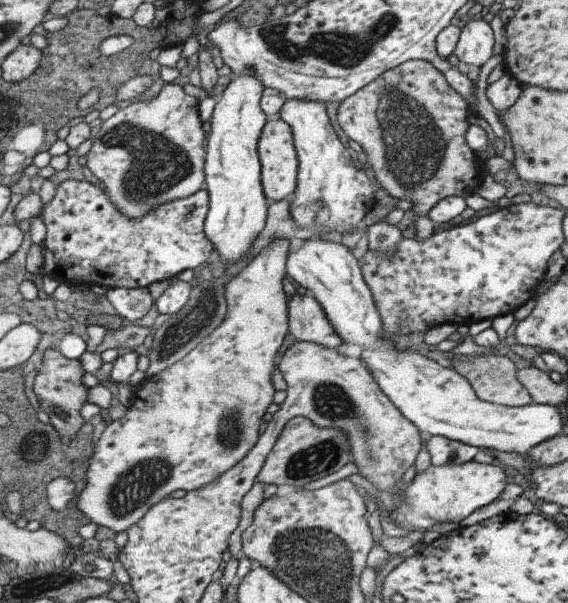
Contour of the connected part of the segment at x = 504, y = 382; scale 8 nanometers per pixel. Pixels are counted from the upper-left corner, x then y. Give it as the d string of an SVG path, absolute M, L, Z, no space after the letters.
M498 355L466 356L465 358L453 356L446 366L459 373L474 390L476 397L482 401L505 407L520 407L532 403L530 395L518 381L517 369L510 359Z

